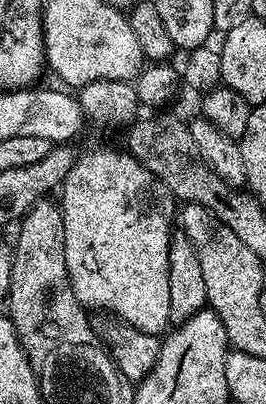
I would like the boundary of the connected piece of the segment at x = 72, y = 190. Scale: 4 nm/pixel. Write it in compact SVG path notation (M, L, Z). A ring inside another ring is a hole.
M96 147L93 151L77 154L76 164L66 173L62 186L58 191L58 202L64 226L64 252L66 253L66 269L70 277L70 285L74 289L74 297L78 297L81 307L96 313L107 313L121 319L124 323L134 325L134 329L142 329L142 333L160 335L169 330L173 322L170 313L170 241L174 234L174 224L178 219L178 200L161 179L156 179L141 163L129 155L127 150L115 151L112 147Z

